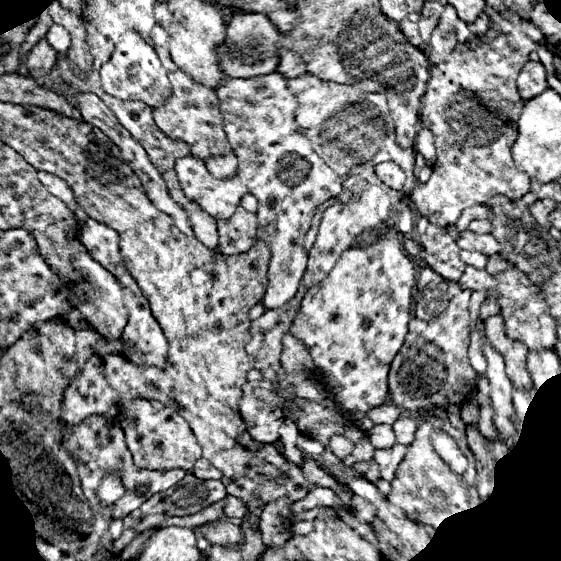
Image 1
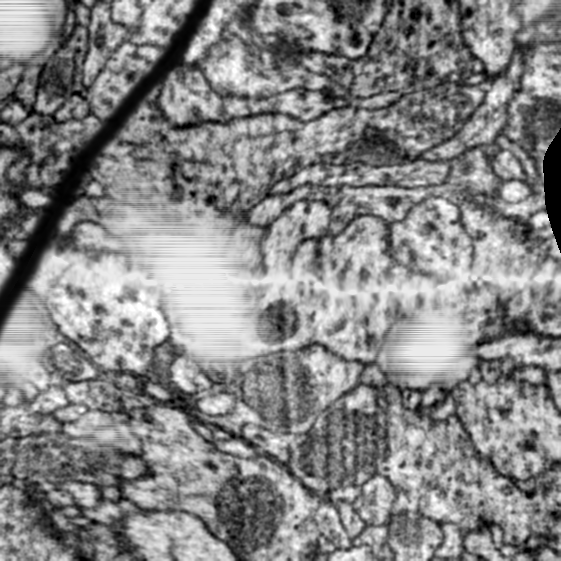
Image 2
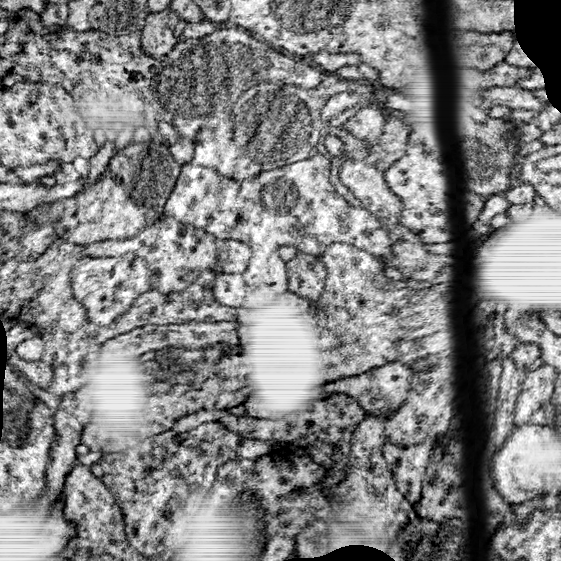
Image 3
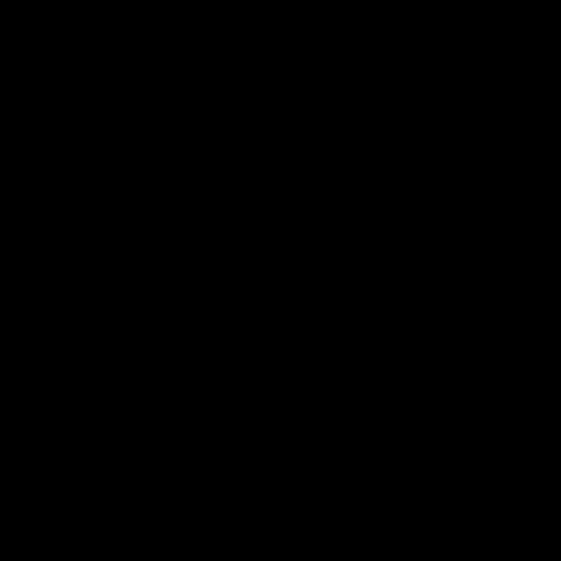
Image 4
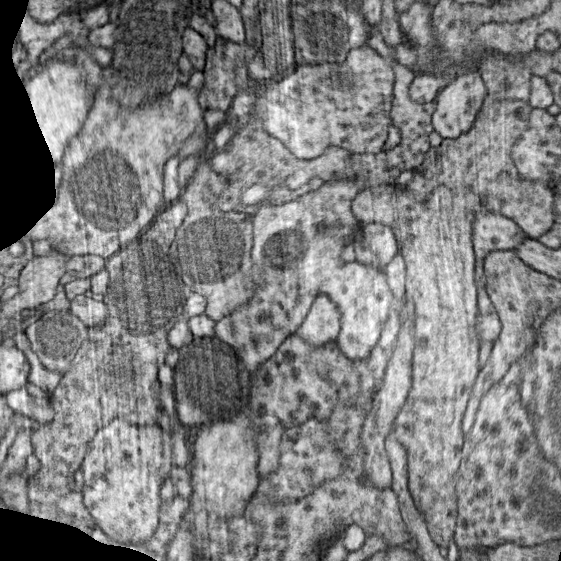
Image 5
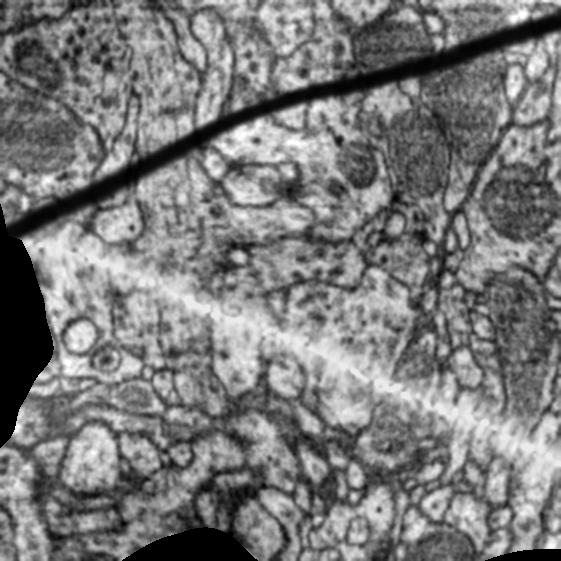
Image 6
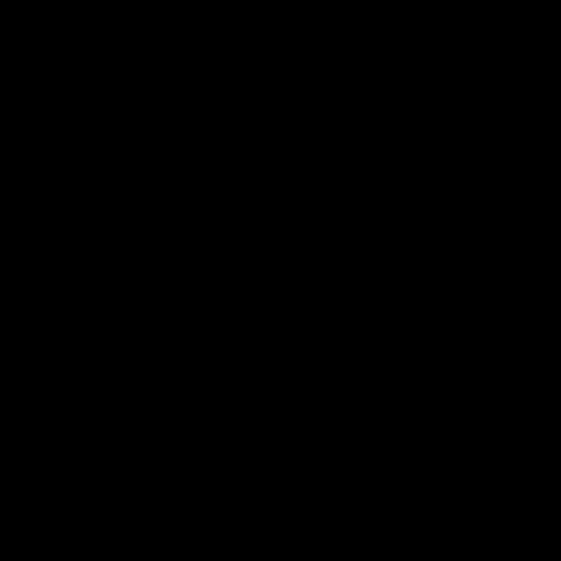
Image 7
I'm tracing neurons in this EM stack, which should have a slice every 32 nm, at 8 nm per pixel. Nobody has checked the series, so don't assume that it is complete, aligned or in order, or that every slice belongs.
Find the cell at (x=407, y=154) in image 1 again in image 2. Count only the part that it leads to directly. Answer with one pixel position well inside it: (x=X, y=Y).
(x=282, y=393)

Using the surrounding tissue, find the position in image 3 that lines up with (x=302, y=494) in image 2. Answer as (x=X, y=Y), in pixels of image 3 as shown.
(x=248, y=23)

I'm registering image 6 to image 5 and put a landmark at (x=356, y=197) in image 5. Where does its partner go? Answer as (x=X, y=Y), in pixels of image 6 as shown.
(x=309, y=226)

